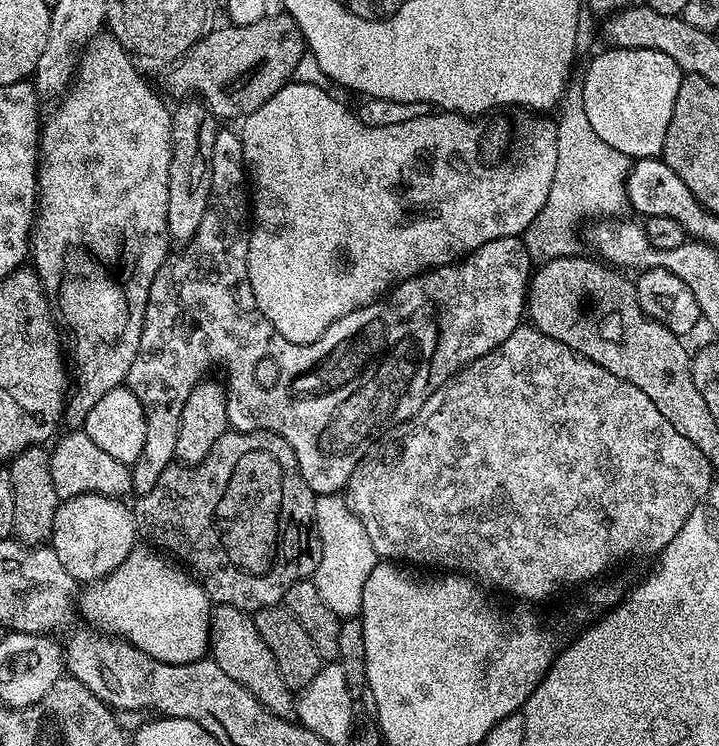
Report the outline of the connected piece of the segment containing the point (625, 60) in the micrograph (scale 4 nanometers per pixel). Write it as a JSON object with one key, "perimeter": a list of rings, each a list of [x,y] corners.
{"perimeter":[[[606,48],[588,66],[582,77],[583,109],[587,122],[598,138],[612,146],[619,153],[626,154],[630,160],[657,159],[664,150],[666,130],[674,110],[674,101],[684,73],[673,58],[662,51],[626,50],[625,48]]]}

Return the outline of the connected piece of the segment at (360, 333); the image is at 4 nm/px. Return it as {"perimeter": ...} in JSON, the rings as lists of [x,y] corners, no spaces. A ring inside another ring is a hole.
{"perimeter":[[[224,126],[217,131],[214,138],[214,154],[212,155],[212,195],[208,198],[208,209],[198,225],[194,238],[183,245],[180,253],[169,255],[164,265],[158,270],[154,282],[150,286],[146,318],[142,326],[142,338],[138,342],[138,354],[134,358],[134,366],[130,366],[126,387],[138,398],[142,410],[148,408],[146,418],[146,436],[152,436],[152,412],[160,412],[160,436],[152,436],[152,440],[160,440],[160,444],[168,444],[168,448],[176,451],[178,442],[178,422],[182,418],[182,406],[186,406],[186,398],[190,398],[196,389],[192,380],[198,384],[212,365],[223,370],[226,378],[225,396],[227,398],[227,418],[229,427],[237,432],[275,432],[286,427],[284,412],[296,412],[296,404],[302,406],[306,402],[306,392],[316,396],[316,384],[324,384],[324,376],[328,376],[328,364],[336,364],[336,360],[356,360],[352,368],[360,368],[360,364],[372,364],[380,352],[376,352],[376,344],[370,340],[380,340],[380,332],[372,336],[372,316],[356,316],[346,314],[338,326],[330,325],[326,334],[322,334],[324,344],[316,341],[309,344],[298,344],[284,339],[268,319],[257,309],[254,290],[248,277],[248,233],[250,231],[250,192],[246,187],[246,169],[242,142],[239,131]],[[245,342],[244,348],[252,357],[248,364],[244,360],[232,361],[227,354],[234,354]]]}

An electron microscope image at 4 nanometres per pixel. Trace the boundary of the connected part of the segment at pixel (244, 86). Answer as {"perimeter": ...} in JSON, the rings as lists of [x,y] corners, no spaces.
{"perimeter":[[[267,14],[245,28],[220,27],[213,27],[212,31],[206,33],[182,59],[172,65],[170,71],[163,77],[164,84],[168,87],[169,94],[176,100],[182,99],[183,96],[197,96],[200,99],[197,101],[203,107],[209,108],[217,121],[240,122],[245,116],[254,114],[258,106],[270,102],[270,98],[274,98],[274,94],[278,94],[278,90],[282,90],[285,84],[295,77],[301,67],[300,59],[306,56],[304,35],[294,22],[294,18],[287,14]]]}

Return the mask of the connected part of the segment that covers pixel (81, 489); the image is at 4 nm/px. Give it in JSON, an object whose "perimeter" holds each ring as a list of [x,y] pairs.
{"perimeter":[[[72,430],[67,434],[69,436],[65,440],[55,441],[56,449],[51,449],[48,457],[50,478],[54,484],[57,501],[63,502],[79,496],[124,498],[133,491],[132,469],[129,465],[118,462],[118,458],[110,458],[106,450],[94,446],[94,442],[90,442],[84,431]]]}

